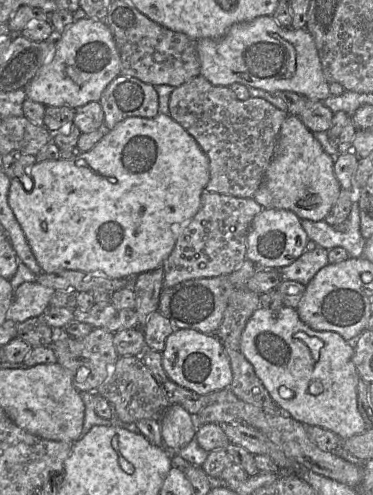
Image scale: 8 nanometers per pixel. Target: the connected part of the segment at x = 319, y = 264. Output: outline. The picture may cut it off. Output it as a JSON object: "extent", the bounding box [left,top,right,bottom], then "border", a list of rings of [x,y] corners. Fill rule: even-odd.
{"extent":[257,245,328,286],"border":[[[318,245],[314,250],[304,251],[288,266],[282,268],[257,267],[257,270],[279,269],[282,280],[294,280],[306,286],[320,269],[328,265],[328,251]]]}

